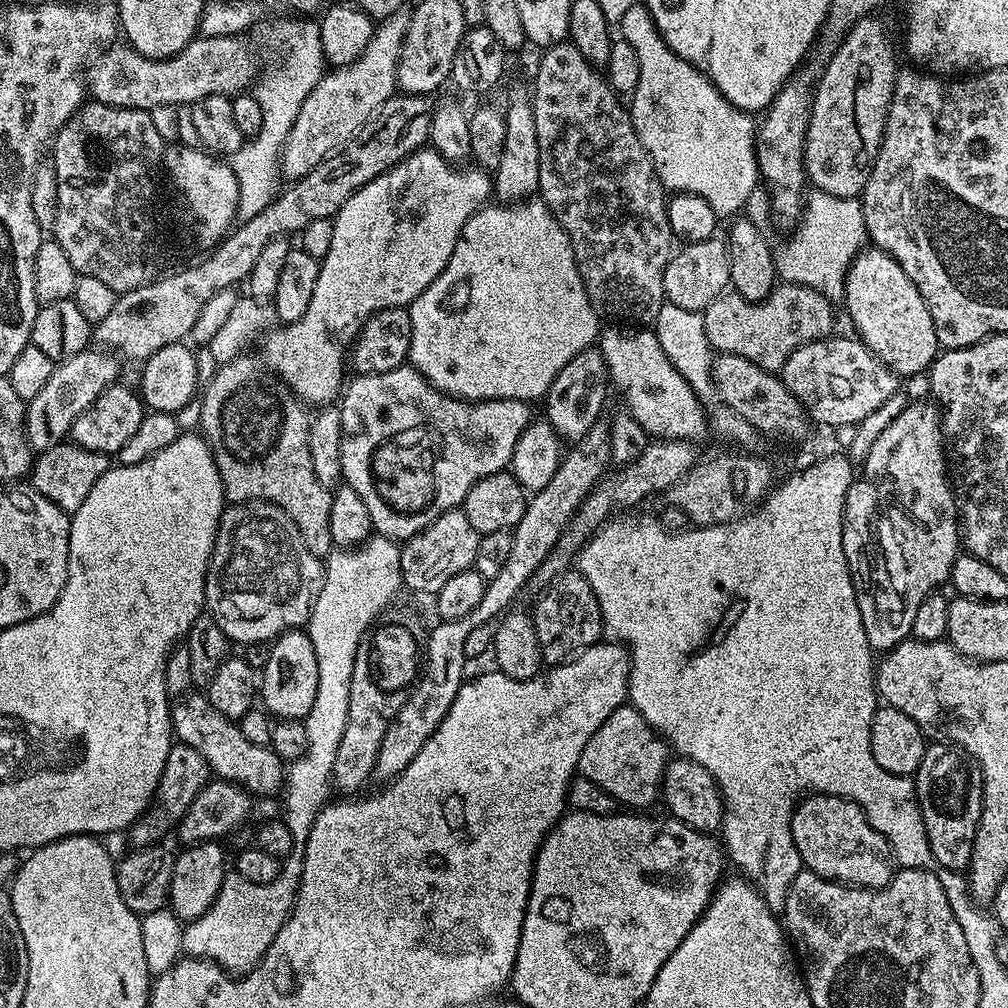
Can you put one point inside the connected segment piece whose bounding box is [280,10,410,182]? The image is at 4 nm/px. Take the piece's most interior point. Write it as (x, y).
(348, 96)

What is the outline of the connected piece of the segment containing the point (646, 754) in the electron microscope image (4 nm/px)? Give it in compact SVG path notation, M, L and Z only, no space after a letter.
M625 706L614 710L614 714L590 734L590 742L586 742L586 750L582 750L578 772L590 778L594 786L602 786L602 790L623 807L625 804L628 807L625 809L648 810L661 795L669 759L670 748L664 737L650 727L639 710Z

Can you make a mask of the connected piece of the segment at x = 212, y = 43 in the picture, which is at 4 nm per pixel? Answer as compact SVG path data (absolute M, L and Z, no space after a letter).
M197 35L182 51L165 60L146 58L127 42L113 42L103 52L101 60L93 59L87 65L86 88L95 103L119 108L149 110L171 104L191 106L210 94L231 98L251 89L258 75L257 57L240 36L210 38Z

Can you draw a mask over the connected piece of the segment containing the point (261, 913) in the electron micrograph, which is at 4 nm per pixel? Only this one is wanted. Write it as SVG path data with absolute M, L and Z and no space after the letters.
M293 850L284 857L278 878L272 882L255 884L235 874L225 875L216 901L197 920L184 924L181 953L188 958L212 960L229 974L243 974L255 968L292 913L303 869L303 855Z

